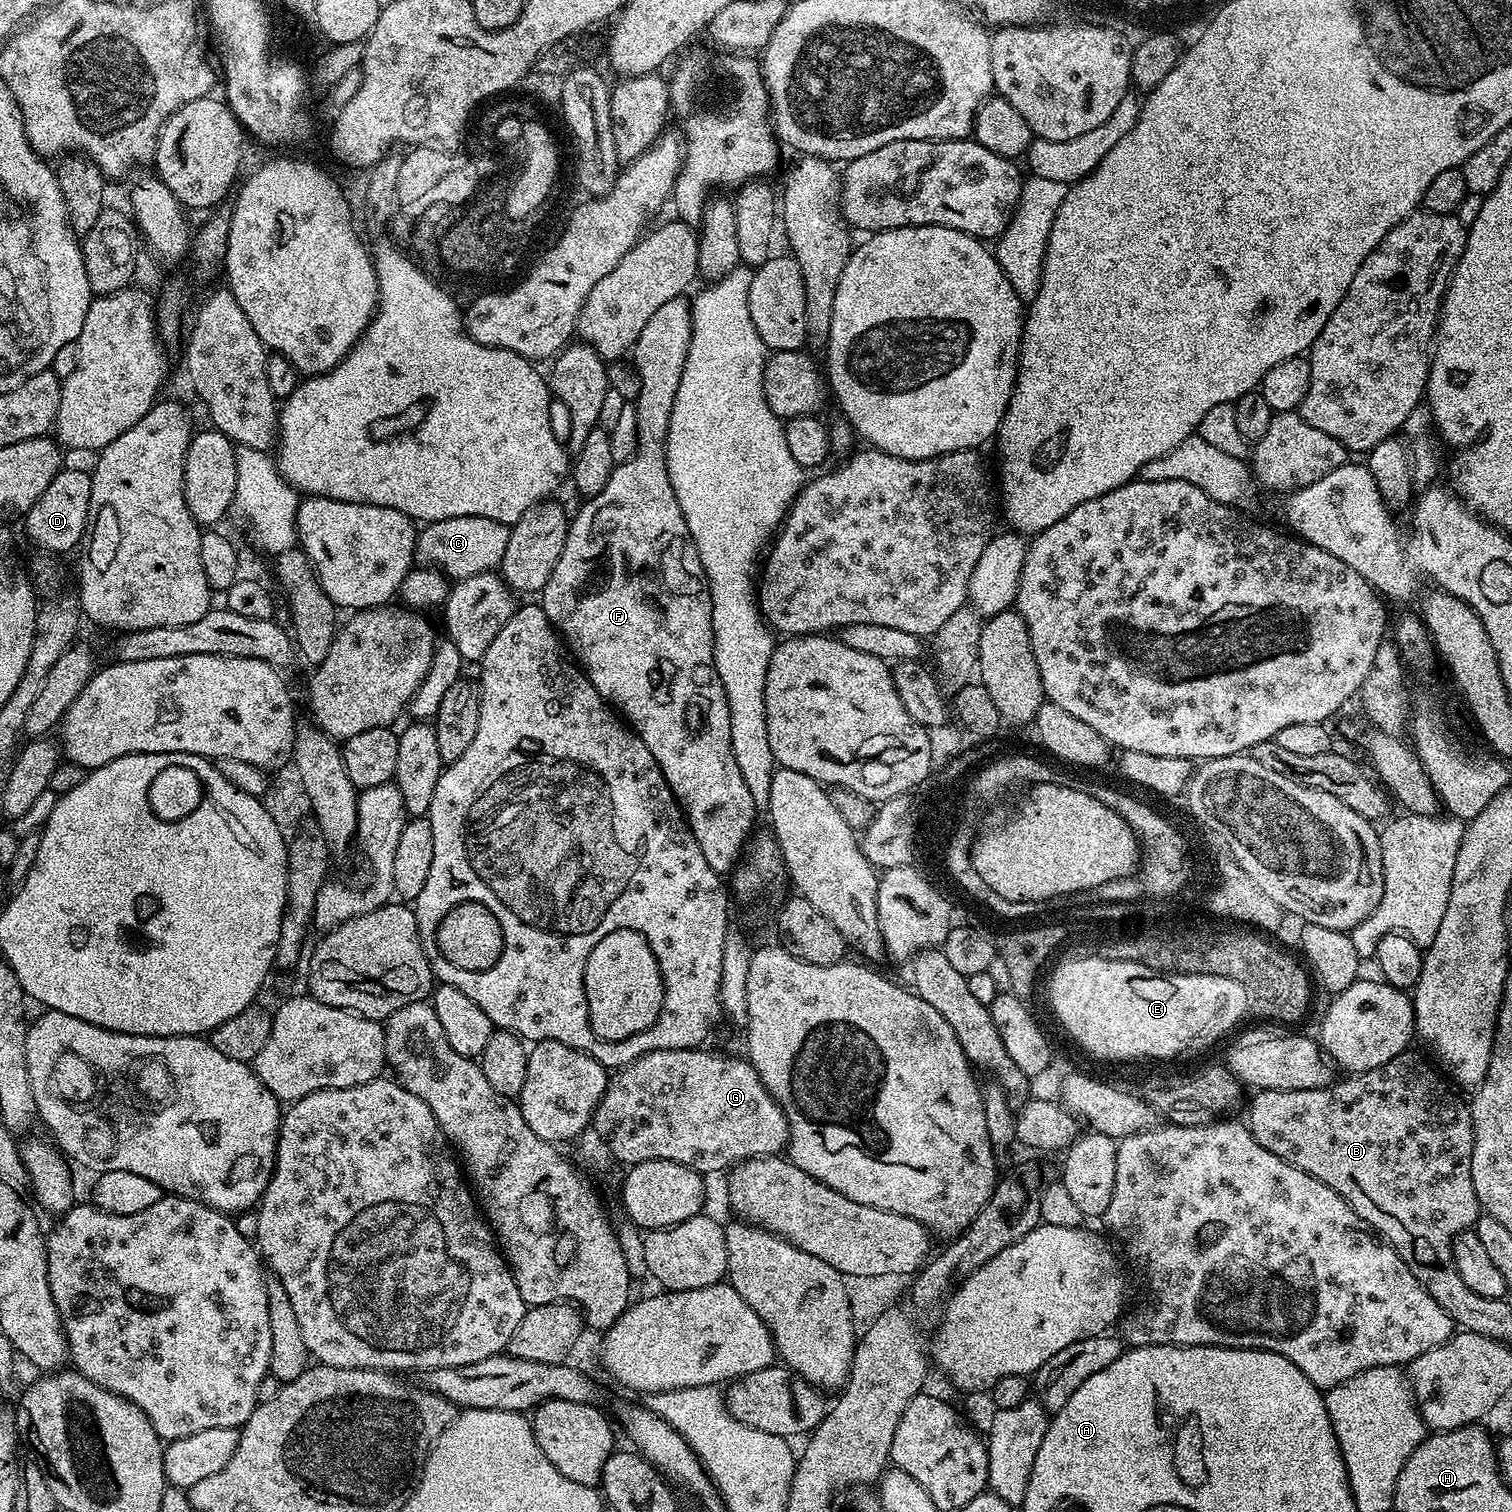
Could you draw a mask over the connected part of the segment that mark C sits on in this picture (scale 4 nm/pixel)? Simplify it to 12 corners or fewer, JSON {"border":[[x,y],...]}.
{"border":[[494,518],[434,520],[414,560],[453,581],[499,569],[511,533]]}

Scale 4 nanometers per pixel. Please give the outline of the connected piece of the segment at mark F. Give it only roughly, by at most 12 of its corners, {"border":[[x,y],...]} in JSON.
{"border":[[692,305],[630,353],[634,451],[542,607],[710,870],[758,809],[664,457]]}

